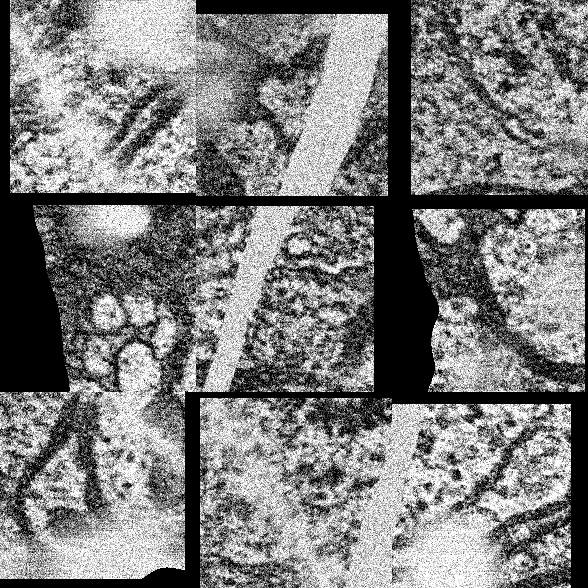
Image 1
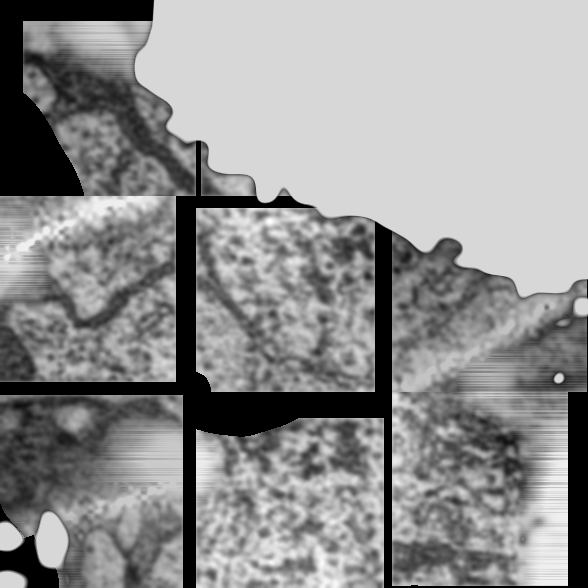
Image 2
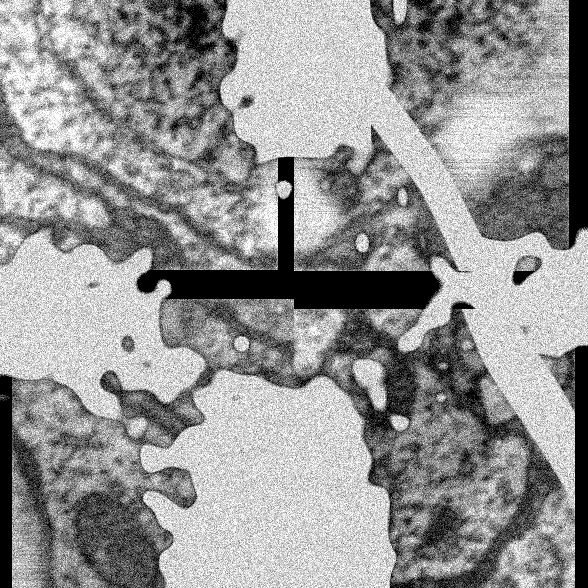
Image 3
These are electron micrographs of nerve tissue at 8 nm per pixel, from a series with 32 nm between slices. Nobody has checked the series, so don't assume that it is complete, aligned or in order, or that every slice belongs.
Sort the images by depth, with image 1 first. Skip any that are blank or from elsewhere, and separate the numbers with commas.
1, 2, 3

